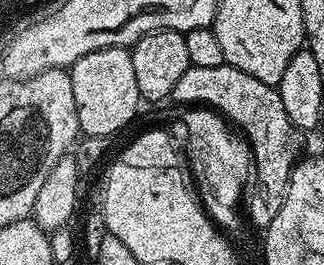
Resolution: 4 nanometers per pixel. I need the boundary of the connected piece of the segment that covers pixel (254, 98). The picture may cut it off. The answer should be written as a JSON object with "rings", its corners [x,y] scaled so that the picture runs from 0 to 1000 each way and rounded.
{"rings":[[[583,245],[552,317],[540,317],[528,370],[537,389],[574,400],[654,404],[685,445],[716,464],[769,540],[787,683],[762,732],[762,823],[778,849],[784,838],[802,860],[827,860],[861,785],[873,785],[898,649],[935,581],[932,509],[898,438],[886,438],[852,325],[812,317],[812,302],[787,302],[787,287],[762,287],[762,272],[722,249],[614,257]]]}

